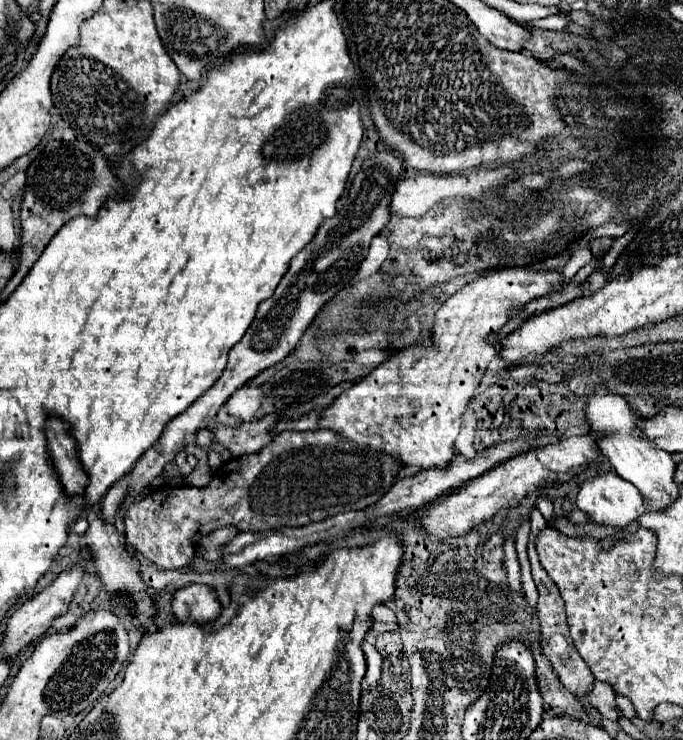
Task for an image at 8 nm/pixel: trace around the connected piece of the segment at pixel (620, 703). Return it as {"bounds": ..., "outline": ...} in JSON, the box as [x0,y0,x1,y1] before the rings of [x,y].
{"bounds":[616,693,634,719],"outline":[[[618,693],[618,695],[616,695],[616,707],[618,707],[618,711],[620,711],[624,717],[628,717],[628,719],[634,717],[634,707],[632,707],[632,701],[630,701],[628,697],[622,697],[622,695]]]}

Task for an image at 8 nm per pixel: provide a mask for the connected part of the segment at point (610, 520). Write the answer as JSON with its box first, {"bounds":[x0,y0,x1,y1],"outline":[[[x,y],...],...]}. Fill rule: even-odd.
{"bounds":[576,471,644,527],"outline":[[[598,471],[598,475],[594,479],[584,481],[580,491],[578,491],[576,505],[584,513],[588,513],[588,517],[594,523],[612,525],[612,527],[624,527],[624,525],[628,525],[630,521],[638,519],[644,513],[644,503],[642,503],[640,491],[636,491],[636,487],[632,483],[624,481],[614,471]]]}

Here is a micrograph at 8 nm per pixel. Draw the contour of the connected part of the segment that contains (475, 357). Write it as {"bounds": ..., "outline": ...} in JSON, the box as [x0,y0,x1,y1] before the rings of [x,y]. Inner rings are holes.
{"bounds":[318,265,560,471],"outline":[[[514,265],[474,279],[452,297],[448,297],[436,311],[432,339],[426,347],[408,347],[398,351],[386,363],[378,365],[368,377],[344,389],[340,397],[318,415],[318,429],[330,429],[344,441],[352,441],[358,447],[370,447],[390,455],[404,467],[416,467],[418,471],[432,467],[446,469],[454,457],[454,439],[460,433],[462,417],[470,397],[474,397],[484,369],[496,355],[492,335],[508,321],[508,309],[546,295],[550,287],[558,283],[558,277],[560,273],[556,271],[540,271],[528,269],[528,265]]]}

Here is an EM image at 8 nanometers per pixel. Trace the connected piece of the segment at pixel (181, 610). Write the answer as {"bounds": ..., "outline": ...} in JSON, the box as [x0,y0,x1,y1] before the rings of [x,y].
{"bounds":[172,583,220,621],"outline":[[[202,583],[178,589],[172,599],[172,611],[178,621],[212,621],[220,615],[220,609],[214,589]]]}

